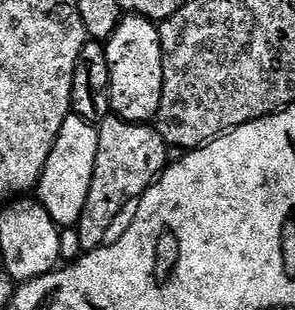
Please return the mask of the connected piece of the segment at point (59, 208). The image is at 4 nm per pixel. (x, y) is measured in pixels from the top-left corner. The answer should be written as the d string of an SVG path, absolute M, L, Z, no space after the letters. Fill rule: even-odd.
M77 116L64 120L36 187L37 201L42 203L48 216L52 216L59 228L74 228L78 225L84 204L88 200L88 188L92 184L97 147L98 131L95 123L85 122Z

